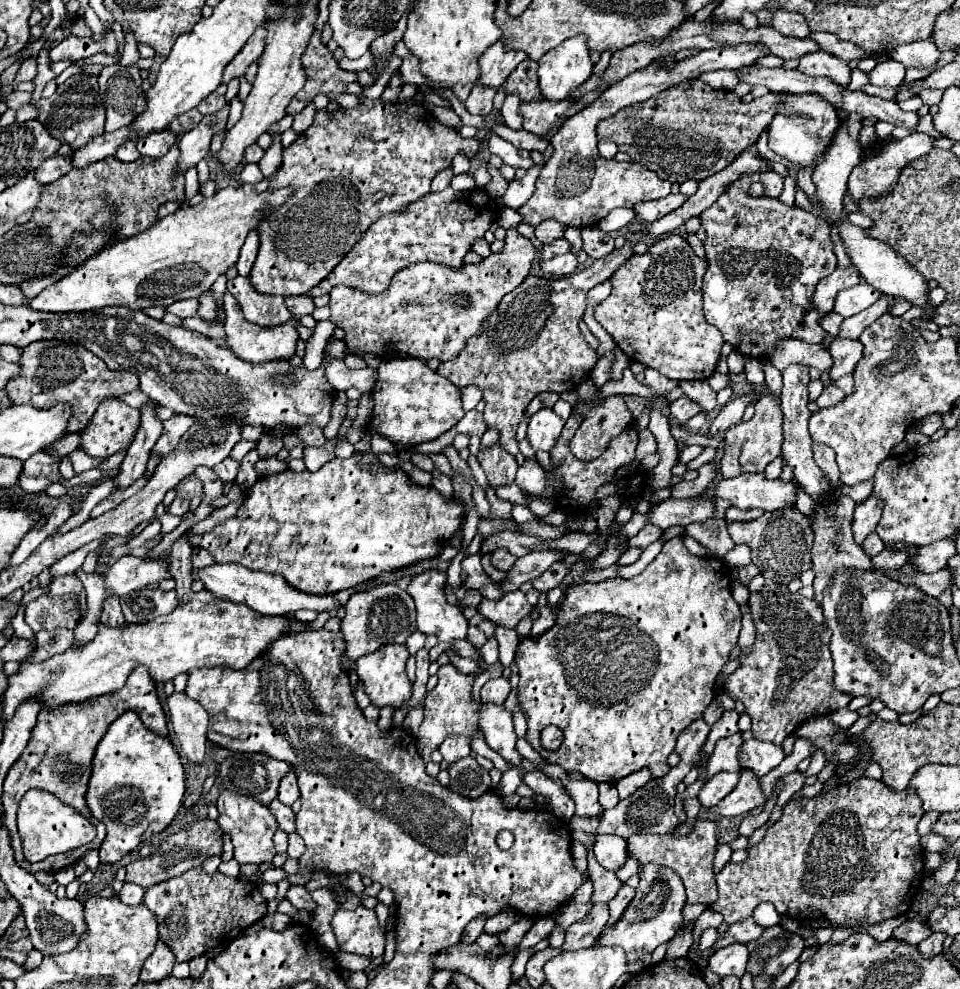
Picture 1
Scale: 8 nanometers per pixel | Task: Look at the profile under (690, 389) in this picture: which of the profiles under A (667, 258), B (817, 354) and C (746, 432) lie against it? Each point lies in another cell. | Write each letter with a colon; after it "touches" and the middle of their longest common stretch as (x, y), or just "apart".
A: touches (692, 379)
B: apart
C: apart

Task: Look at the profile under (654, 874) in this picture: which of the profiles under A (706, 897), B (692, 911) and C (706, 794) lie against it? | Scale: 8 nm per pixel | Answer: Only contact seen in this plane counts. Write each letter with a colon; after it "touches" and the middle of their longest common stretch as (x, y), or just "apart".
A: touches (673, 871)
B: touches (682, 914)
C: apart

